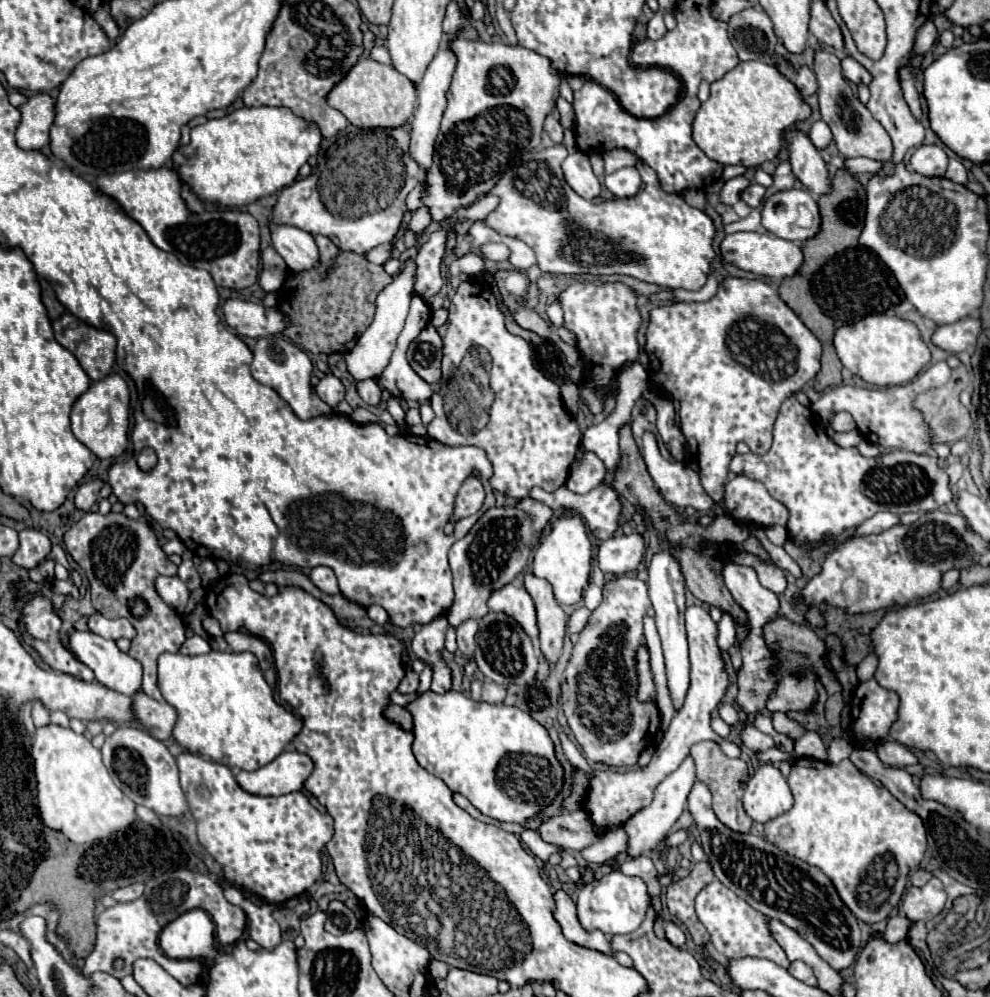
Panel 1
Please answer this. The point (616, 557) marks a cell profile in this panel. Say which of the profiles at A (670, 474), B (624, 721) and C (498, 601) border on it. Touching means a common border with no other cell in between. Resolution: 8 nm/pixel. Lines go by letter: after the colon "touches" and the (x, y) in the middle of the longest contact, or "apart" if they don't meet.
A: apart
B: touches (624, 574)
C: apart

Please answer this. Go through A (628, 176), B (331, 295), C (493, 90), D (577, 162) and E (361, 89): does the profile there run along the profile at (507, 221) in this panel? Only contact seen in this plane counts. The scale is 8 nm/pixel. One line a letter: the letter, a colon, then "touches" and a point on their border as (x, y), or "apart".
A: touches (641, 182)
B: apart
C: touches (511, 167)
D: touches (580, 195)
E: apart

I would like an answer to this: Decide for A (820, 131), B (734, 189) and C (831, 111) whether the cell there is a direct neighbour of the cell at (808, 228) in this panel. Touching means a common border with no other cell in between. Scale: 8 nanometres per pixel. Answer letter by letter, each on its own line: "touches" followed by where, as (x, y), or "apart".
A: apart
B: apart
C: apart

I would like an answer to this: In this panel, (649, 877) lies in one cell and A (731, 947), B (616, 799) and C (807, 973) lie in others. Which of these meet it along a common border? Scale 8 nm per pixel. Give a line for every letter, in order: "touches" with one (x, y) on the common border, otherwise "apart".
A: apart
B: apart
C: apart

